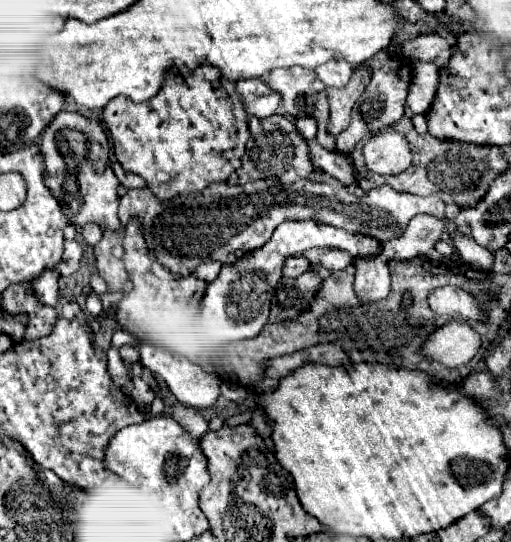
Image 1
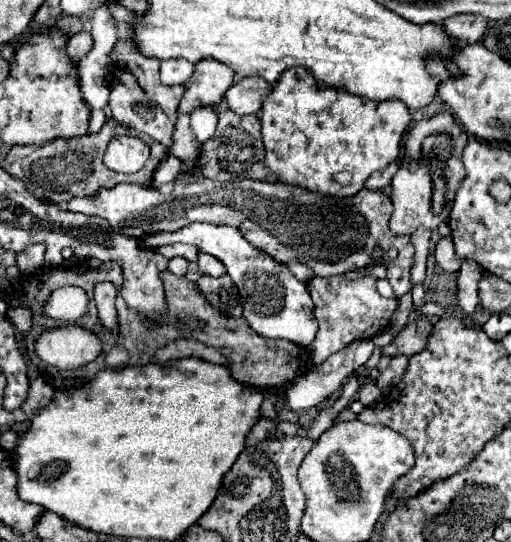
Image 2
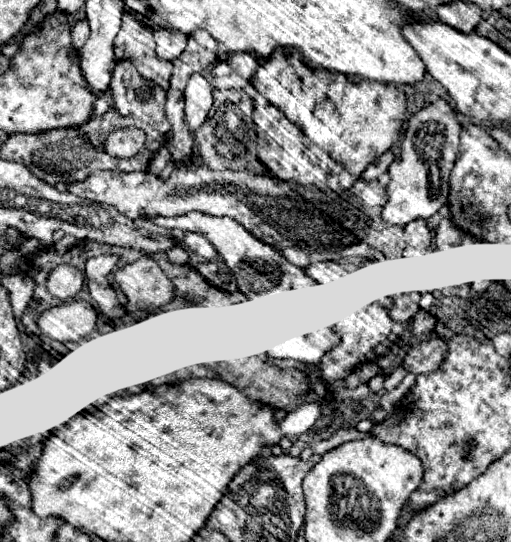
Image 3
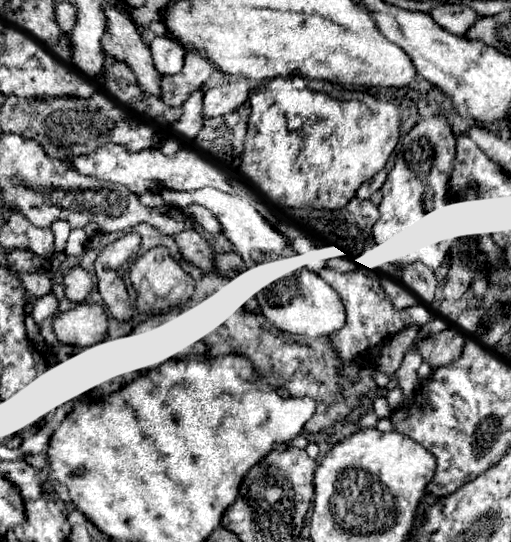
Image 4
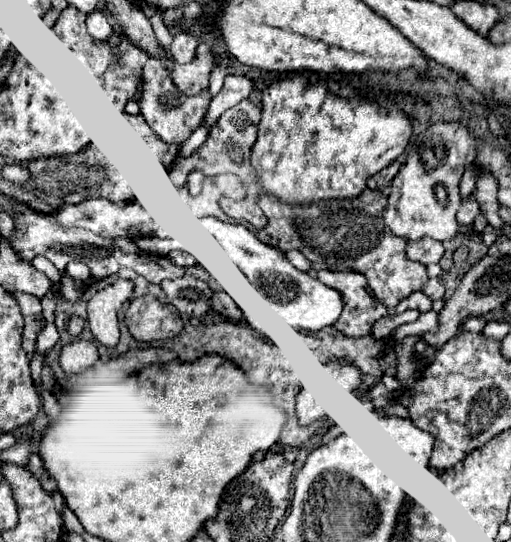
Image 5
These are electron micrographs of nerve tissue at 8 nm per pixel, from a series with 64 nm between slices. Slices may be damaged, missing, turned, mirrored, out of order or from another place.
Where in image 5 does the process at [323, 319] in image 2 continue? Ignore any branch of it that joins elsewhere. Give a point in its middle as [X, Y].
[361, 309]

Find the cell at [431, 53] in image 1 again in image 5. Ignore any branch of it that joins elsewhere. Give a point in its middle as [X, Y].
[99, 26]

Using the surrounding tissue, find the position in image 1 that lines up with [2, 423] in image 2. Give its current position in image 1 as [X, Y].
[508, 423]

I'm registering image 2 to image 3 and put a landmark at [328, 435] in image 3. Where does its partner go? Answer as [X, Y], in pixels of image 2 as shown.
[323, 419]

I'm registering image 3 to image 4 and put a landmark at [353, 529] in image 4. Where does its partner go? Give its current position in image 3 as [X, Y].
[345, 534]

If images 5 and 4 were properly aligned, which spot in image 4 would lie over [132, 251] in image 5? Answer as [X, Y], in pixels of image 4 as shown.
[148, 200]

